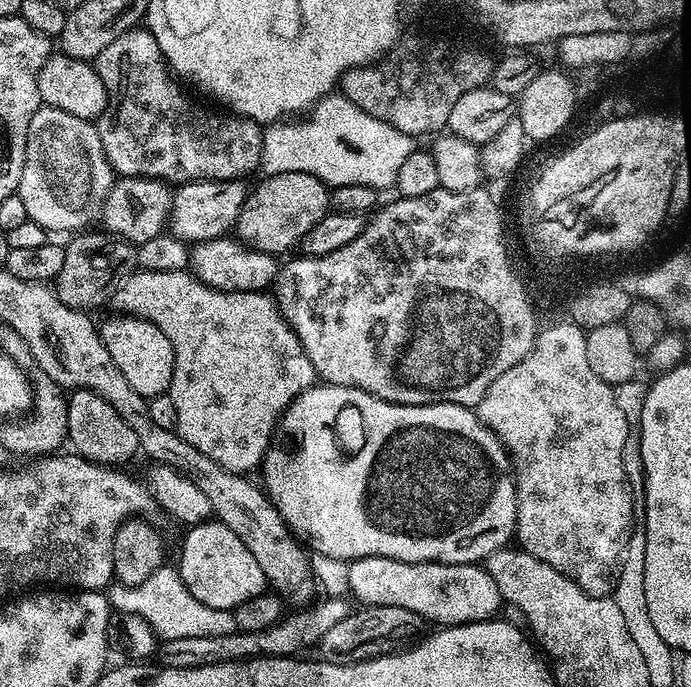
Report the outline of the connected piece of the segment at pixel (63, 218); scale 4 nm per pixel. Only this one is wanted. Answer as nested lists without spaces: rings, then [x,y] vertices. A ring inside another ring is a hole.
[[[41,106],[39,110],[30,118],[30,130],[26,134],[26,158],[22,166],[22,178],[20,179],[20,186],[18,189],[19,196],[26,204],[26,214],[29,220],[33,220],[38,226],[48,229],[49,233],[56,234],[56,232],[68,232],[67,234],[76,234],[81,230],[87,229],[88,224],[92,219],[101,215],[104,207],[104,199],[108,197],[108,191],[112,188],[114,183],[114,173],[110,162],[106,158],[106,154],[102,150],[102,138],[98,134],[95,123],[91,120],[83,120],[82,118],[74,118],[74,114],[66,114],[66,110],[58,110],[57,108],[50,108]]]

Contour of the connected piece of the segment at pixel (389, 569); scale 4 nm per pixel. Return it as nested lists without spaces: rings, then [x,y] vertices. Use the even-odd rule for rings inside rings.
[[[367,556],[349,563],[350,596],[353,601],[374,606],[402,606],[414,610],[429,625],[477,624],[493,619],[501,611],[502,601],[494,578],[479,563],[423,564],[394,558]]]

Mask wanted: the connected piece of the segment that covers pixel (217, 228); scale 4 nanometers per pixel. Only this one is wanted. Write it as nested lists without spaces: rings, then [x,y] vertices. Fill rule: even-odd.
[[[190,180],[181,183],[172,193],[167,231],[192,244],[229,235],[236,225],[244,199],[249,194],[249,189],[244,186],[244,180]]]

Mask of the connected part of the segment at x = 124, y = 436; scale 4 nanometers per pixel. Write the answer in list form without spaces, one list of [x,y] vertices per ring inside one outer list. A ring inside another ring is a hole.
[[[85,388],[75,389],[68,396],[67,443],[72,444],[71,451],[75,455],[88,460],[92,464],[103,464],[105,466],[124,466],[127,460],[134,459],[140,452],[138,434],[134,434],[134,430],[130,430],[130,422],[126,422],[122,418],[122,414],[118,414],[118,410],[114,410],[114,406],[110,406],[110,402],[106,402],[106,398],[102,398]]]

